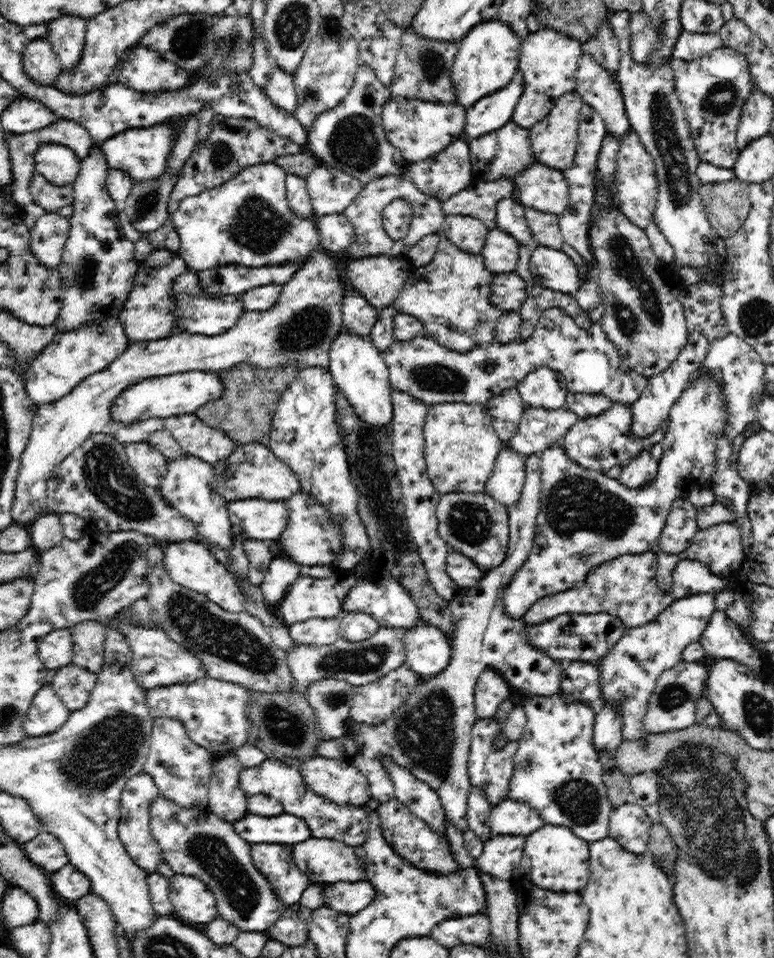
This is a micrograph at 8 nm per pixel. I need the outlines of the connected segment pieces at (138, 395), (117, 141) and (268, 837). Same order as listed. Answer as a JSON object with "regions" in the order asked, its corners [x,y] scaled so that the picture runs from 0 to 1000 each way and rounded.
{"regions":[[[[247,387],[221,390],[207,395],[191,395],[183,399],[176,399],[173,403],[165,403],[150,415],[143,424],[145,441],[158,444],[171,444],[193,437],[218,435],[238,432],[251,432],[269,420],[284,419],[289,413],[289,400],[279,388]]],[[[230,124],[212,126],[196,132],[169,134],[149,140],[130,148],[130,157],[141,171],[141,175],[159,177],[168,183],[173,191],[199,188],[214,182],[217,166],[224,161],[231,137]]],[[[364,849],[357,852],[318,850],[300,860],[302,867],[324,882],[382,882],[398,875],[401,865],[389,854]]]]}

